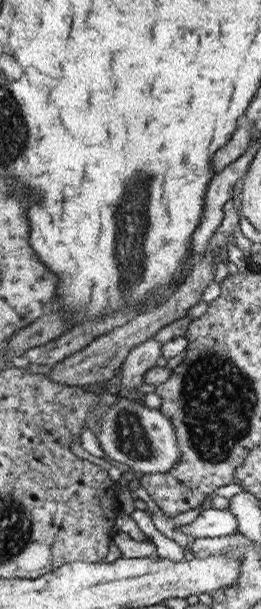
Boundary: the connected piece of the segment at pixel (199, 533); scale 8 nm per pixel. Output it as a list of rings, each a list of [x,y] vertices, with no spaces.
[[[227,509],[202,510],[190,524],[183,524],[176,528],[185,536],[197,538],[217,538],[231,535],[238,531],[237,518]]]

